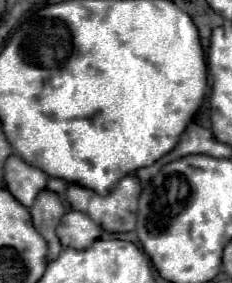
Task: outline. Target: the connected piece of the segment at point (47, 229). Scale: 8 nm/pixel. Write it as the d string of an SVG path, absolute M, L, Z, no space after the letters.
M41 190L33 202L33 206L29 208L31 216L33 216L33 222L37 226L37 230L43 234L43 238L47 240L49 244L49 254L47 254L47 260L55 260L61 252L61 242L55 234L55 228L61 220L61 216L65 214L65 208L63 208L63 200L57 192L51 192L51 190Z

